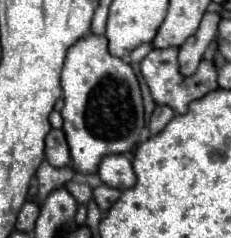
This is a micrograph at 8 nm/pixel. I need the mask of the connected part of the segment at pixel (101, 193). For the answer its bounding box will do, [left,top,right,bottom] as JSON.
[94,184,120,212]

